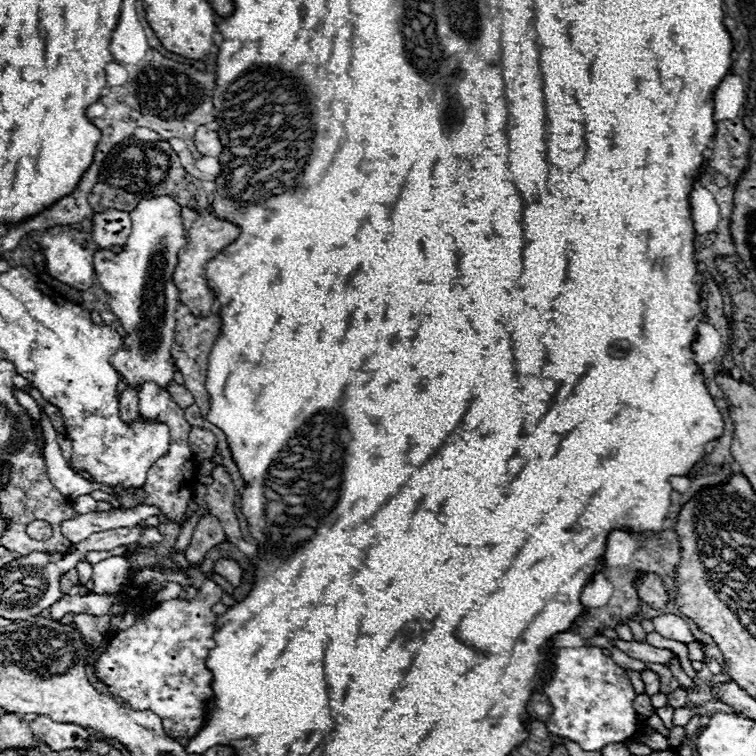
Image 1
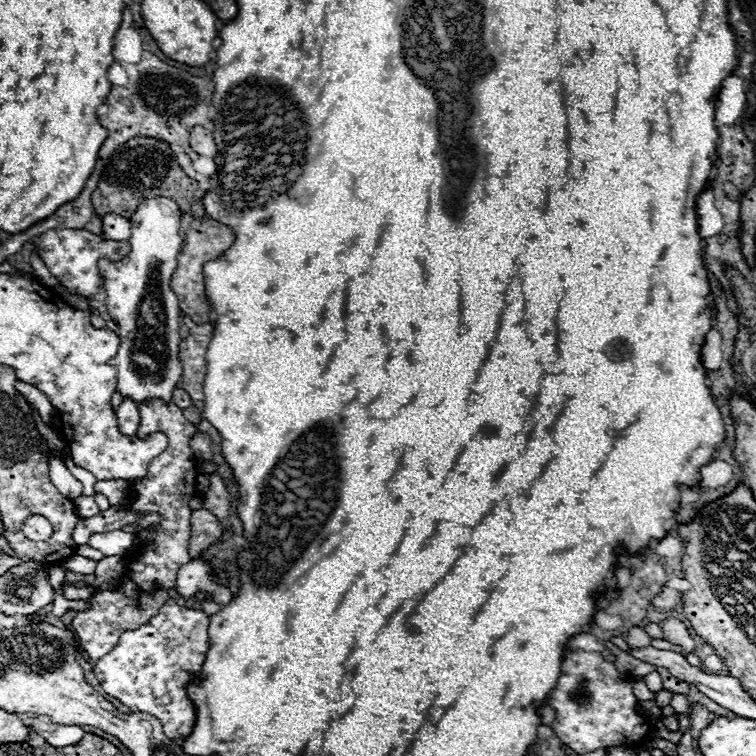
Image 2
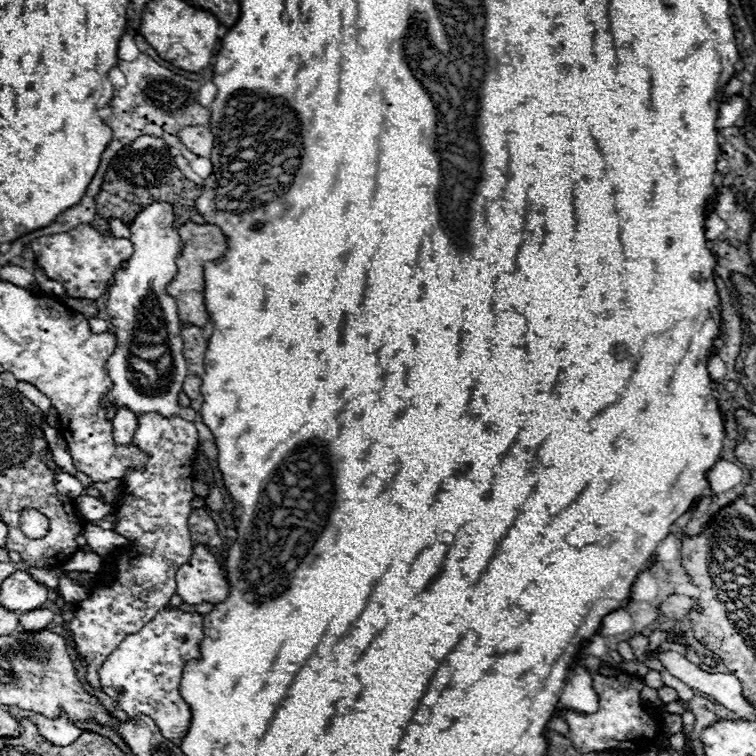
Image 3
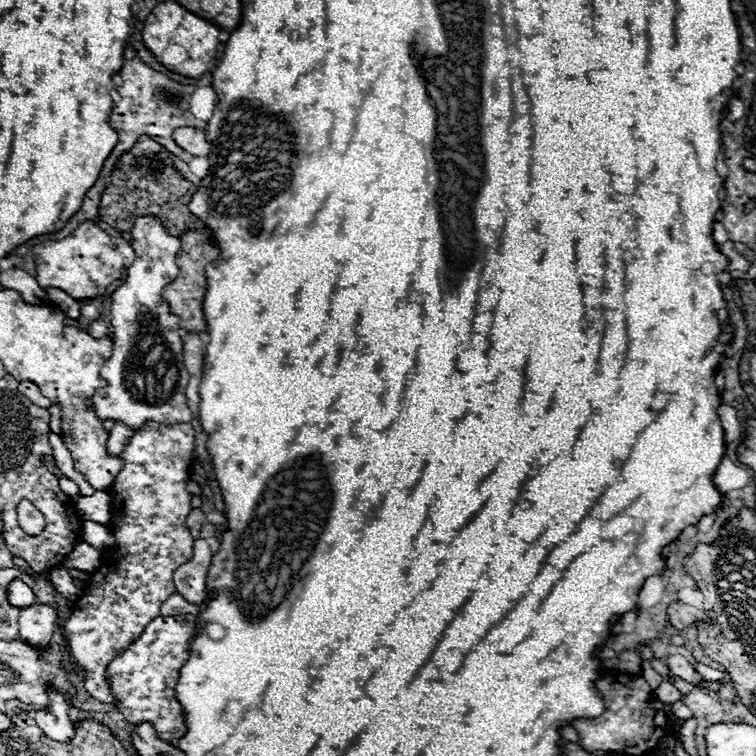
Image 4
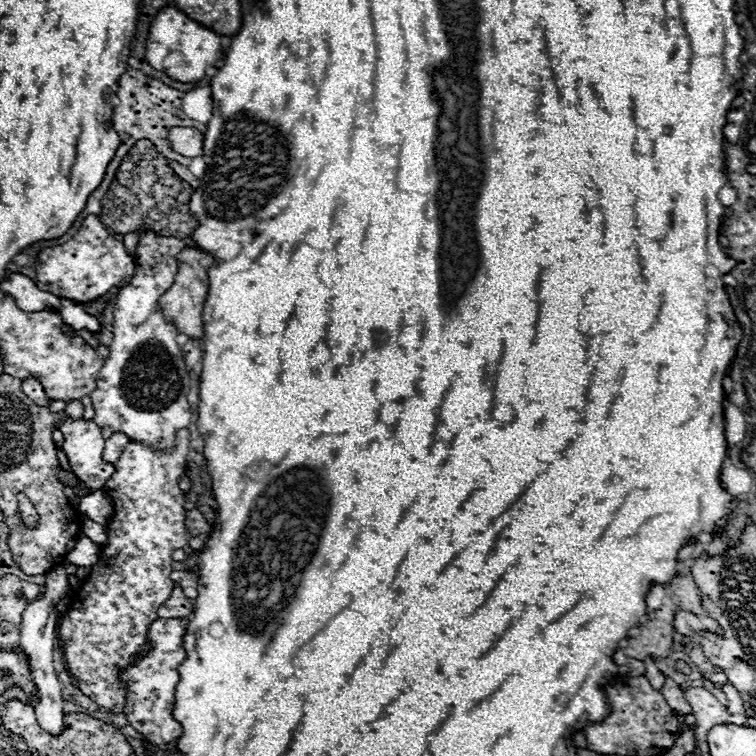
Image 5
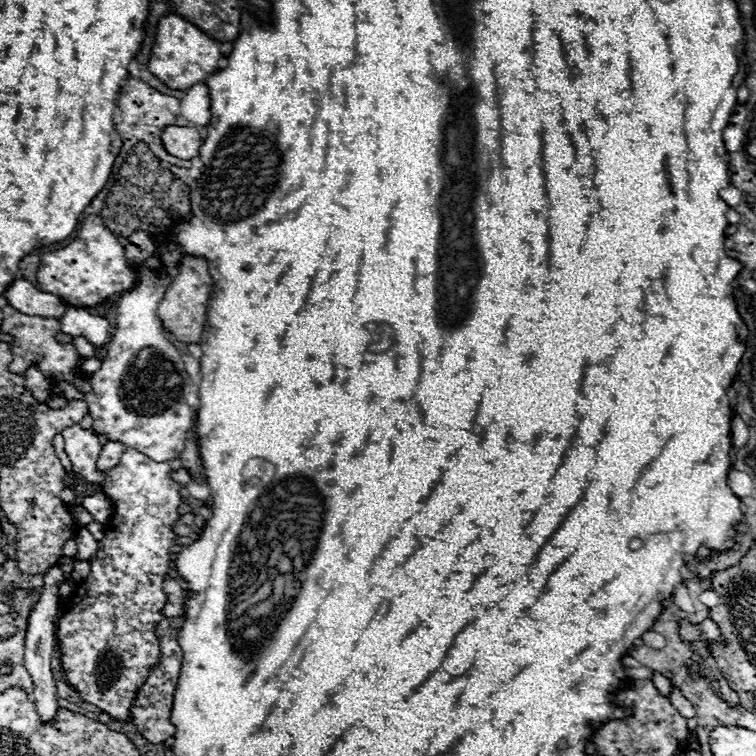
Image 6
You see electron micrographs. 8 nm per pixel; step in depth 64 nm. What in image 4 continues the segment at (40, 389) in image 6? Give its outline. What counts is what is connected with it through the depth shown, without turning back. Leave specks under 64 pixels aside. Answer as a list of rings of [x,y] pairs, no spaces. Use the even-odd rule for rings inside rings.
[[[20,382],[20,384],[18,384],[18,390],[20,390],[28,400],[32,400],[36,406],[42,406],[42,408],[50,408],[50,406],[52,406],[52,402],[50,402],[46,396],[42,396],[40,388],[38,388],[34,382]]]

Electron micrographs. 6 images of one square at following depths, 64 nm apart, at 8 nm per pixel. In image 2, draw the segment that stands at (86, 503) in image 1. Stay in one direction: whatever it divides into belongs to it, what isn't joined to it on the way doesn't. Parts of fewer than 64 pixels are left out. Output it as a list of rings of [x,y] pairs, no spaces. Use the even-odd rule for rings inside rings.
[[[78,496],[72,502],[74,502],[74,508],[76,508],[78,516],[94,516],[94,514],[100,512],[92,496]]]

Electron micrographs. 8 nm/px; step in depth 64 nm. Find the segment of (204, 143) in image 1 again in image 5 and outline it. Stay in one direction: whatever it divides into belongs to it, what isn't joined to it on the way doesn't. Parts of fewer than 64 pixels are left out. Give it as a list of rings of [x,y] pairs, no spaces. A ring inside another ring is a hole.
[[[176,126],[168,132],[168,140],[172,144],[172,148],[184,156],[202,156],[204,154],[204,134],[196,128],[182,128]]]

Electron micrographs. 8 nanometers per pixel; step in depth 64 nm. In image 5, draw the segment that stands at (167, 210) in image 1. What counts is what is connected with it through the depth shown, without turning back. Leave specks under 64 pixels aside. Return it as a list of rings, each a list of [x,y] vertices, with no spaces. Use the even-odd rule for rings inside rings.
[[[140,228],[138,234],[140,240],[136,246],[136,270],[130,284],[120,288],[114,298],[114,340],[110,344],[110,358],[98,372],[98,386],[90,394],[90,400],[96,410],[96,424],[110,426],[114,432],[122,430],[130,440],[144,440],[158,448],[170,448],[174,444],[176,428],[186,428],[192,420],[190,404],[186,400],[190,390],[190,374],[186,370],[180,344],[176,342],[178,330],[174,322],[166,322],[158,300],[162,292],[166,292],[174,282],[174,276],[178,272],[178,262],[174,254],[184,248],[184,240],[166,238],[146,228]]]

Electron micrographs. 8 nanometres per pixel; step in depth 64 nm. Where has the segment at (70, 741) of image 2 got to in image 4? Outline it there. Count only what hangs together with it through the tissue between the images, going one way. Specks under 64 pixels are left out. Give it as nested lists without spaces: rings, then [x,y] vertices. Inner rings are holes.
[[[50,692],[50,700],[52,700],[50,712],[36,710],[34,712],[34,720],[38,722],[40,730],[50,740],[68,742],[76,734],[76,728],[74,728],[74,724],[68,718],[68,704],[66,704],[66,700],[60,694],[54,694],[54,692]]]

